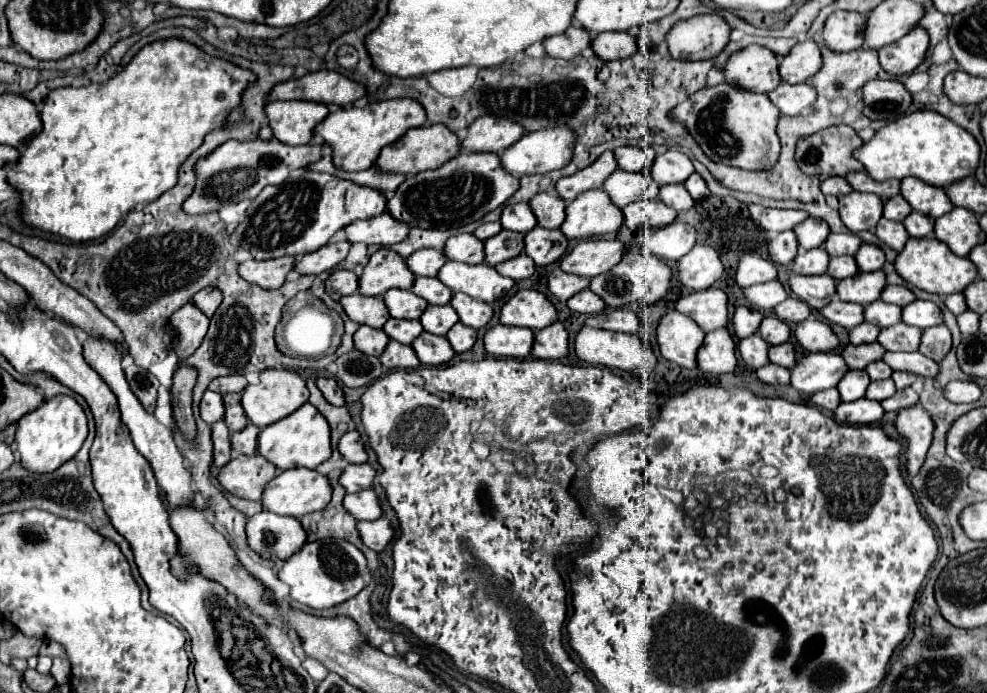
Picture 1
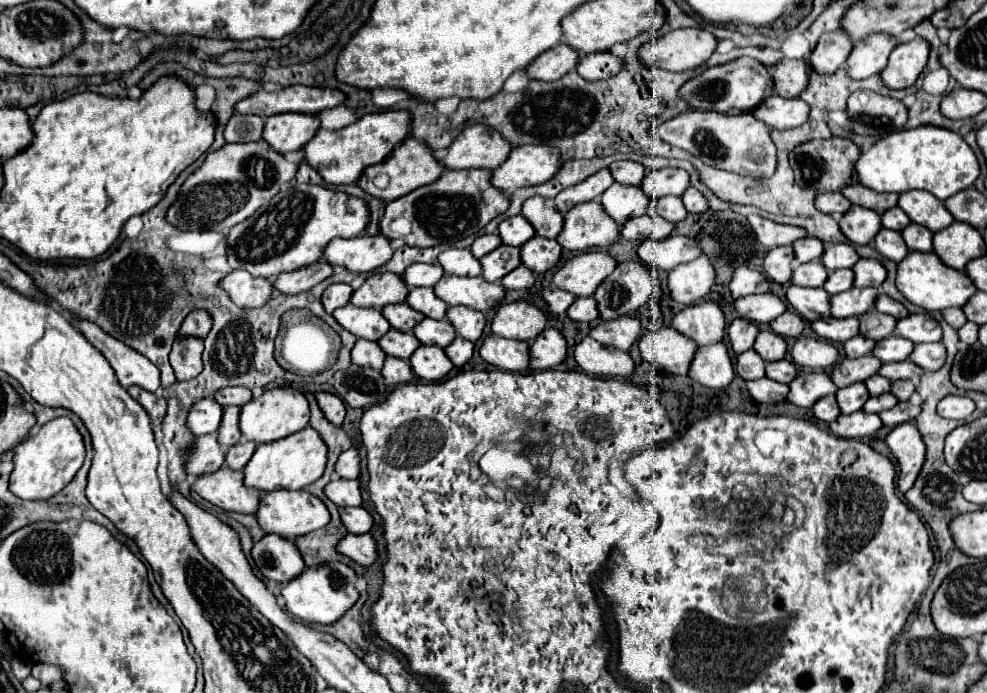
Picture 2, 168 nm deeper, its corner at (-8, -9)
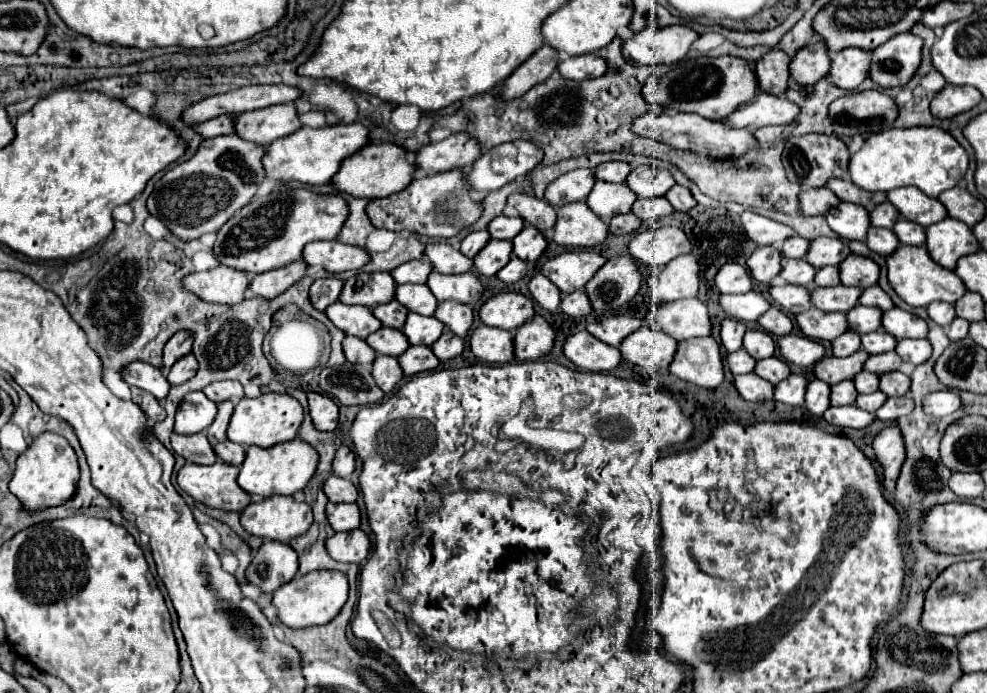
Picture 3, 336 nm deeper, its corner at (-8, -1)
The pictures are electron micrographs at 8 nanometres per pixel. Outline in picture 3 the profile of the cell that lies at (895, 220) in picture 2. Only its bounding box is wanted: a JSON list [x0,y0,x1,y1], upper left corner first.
[870,203,900,229]

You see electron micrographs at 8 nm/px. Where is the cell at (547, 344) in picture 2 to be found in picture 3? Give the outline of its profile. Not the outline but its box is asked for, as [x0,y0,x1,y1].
[514,315,554,361]

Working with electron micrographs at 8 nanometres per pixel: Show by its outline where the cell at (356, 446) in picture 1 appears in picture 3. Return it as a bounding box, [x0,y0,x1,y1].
[332,445,354,477]

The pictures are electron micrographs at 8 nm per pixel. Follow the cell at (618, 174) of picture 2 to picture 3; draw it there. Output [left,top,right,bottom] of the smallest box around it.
[594,161,632,183]

